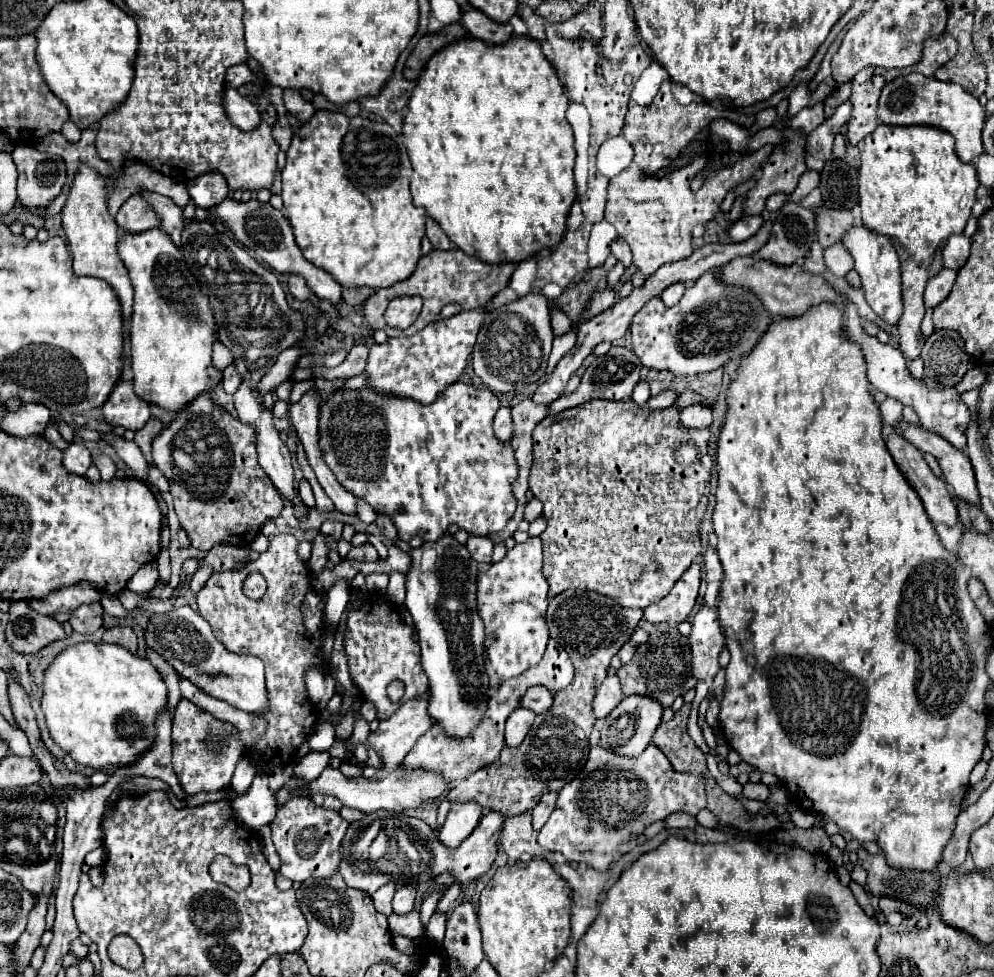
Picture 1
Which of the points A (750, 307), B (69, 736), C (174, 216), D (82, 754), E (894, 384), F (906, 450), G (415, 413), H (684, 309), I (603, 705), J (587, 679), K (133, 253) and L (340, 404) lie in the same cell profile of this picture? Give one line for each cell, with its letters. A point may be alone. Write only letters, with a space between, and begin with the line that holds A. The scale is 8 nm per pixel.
A H
B D
C
E
F
G L
I
J
K

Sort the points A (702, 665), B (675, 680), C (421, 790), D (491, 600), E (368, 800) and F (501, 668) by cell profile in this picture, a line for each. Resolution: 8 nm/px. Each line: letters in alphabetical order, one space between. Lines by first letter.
A
B
C E
D F

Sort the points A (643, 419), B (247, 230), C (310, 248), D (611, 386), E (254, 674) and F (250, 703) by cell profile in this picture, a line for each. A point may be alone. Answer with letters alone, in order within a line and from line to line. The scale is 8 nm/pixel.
A
B
C
D
E F

